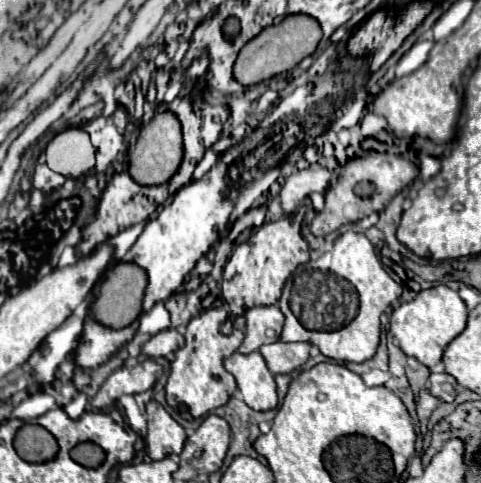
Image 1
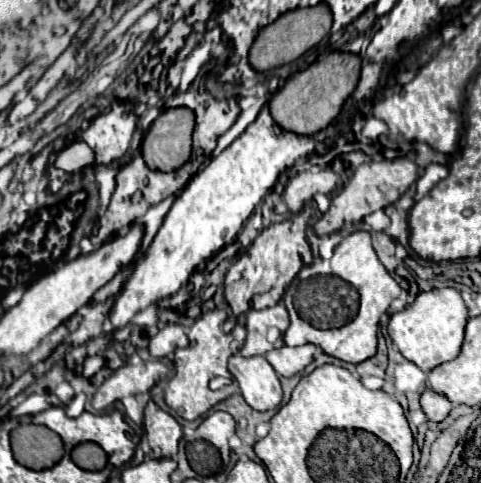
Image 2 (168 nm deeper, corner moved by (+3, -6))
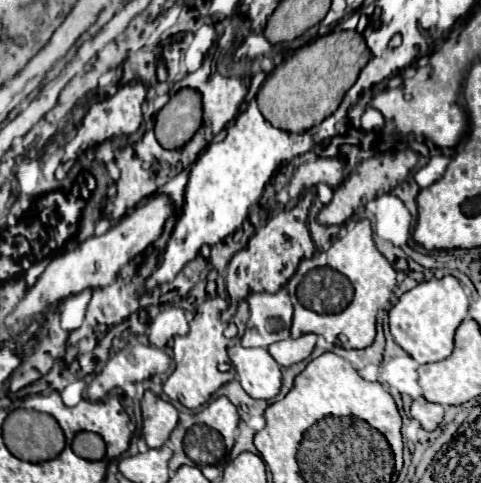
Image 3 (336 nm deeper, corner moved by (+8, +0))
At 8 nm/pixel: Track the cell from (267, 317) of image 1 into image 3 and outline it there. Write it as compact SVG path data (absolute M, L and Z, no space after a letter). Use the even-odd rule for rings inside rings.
M282 288L276 294L258 292L248 298L250 320L246 334L242 336L242 346L270 346L278 340L290 338L292 326L292 302L288 290Z

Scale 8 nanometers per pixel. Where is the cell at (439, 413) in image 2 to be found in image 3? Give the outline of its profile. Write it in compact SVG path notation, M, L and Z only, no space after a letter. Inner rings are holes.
M418 398L412 402L412 408L410 408L410 414L414 420L418 420L422 424L424 430L432 432L436 430L440 424L442 424L442 416L444 416L444 408L442 406L436 406L424 398Z

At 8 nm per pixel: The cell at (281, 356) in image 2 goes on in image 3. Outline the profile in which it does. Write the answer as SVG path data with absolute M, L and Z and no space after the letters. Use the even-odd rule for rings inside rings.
M304 334L296 340L288 338L282 342L274 342L272 346L268 346L268 352L280 366L292 366L296 362L306 360L312 354L316 338L318 338L316 334Z

